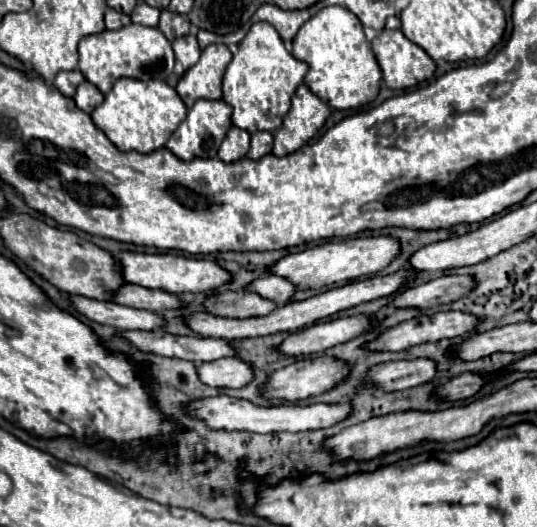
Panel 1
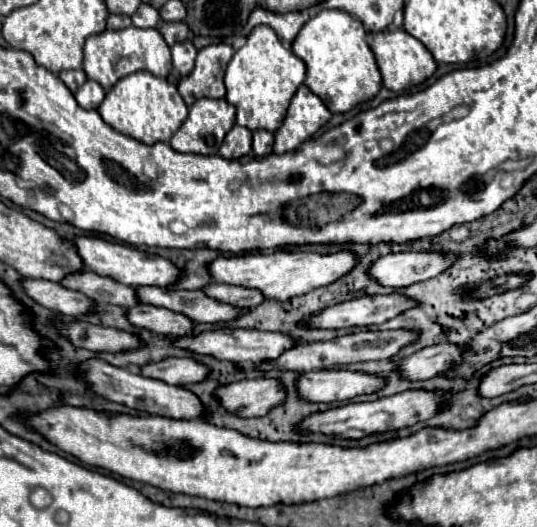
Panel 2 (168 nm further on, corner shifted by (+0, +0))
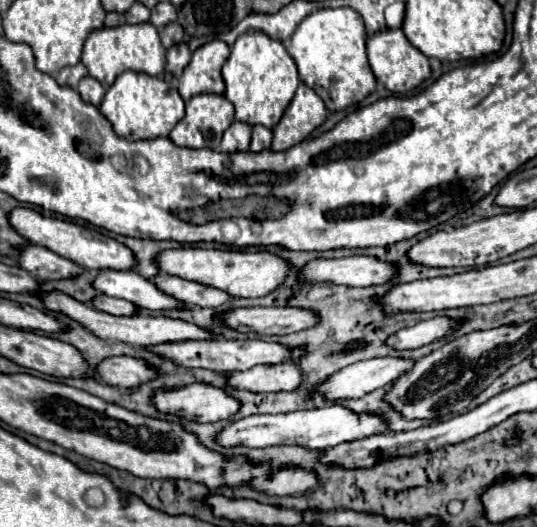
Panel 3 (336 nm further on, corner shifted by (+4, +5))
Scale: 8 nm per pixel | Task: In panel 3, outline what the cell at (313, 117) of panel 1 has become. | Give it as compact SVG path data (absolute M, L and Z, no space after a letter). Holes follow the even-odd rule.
M300 83L294 99L286 107L280 123L272 129L272 133L274 133L272 149L284 151L300 141L304 141L326 119L326 113L328 113L328 109L326 109L324 101L316 95L316 91L310 89L308 85Z

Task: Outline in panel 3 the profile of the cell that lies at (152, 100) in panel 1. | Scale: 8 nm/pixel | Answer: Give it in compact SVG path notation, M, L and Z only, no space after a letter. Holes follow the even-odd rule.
M124 71L106 91L104 101L100 105L100 113L112 123L114 131L122 137L156 139L156 137L168 137L174 125L184 117L184 99L180 97L178 89L172 83L160 77L136 71Z

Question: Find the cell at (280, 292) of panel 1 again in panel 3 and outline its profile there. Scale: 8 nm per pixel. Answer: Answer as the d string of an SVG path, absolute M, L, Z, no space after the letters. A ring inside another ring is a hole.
M158 275L154 277L156 285L160 285L160 289L164 289L164 293L188 303L190 307L198 305L198 307L220 307L222 303L226 303L228 299L232 299L226 291L198 283L198 281L188 281L182 277L174 277L174 275Z

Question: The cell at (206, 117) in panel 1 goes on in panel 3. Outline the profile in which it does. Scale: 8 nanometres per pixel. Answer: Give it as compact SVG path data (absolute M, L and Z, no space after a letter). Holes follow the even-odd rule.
M196 95L186 103L186 115L184 119L170 131L170 139L178 147L208 147L212 151L220 151L220 139L222 133L228 129L228 125L234 121L234 105L224 95Z

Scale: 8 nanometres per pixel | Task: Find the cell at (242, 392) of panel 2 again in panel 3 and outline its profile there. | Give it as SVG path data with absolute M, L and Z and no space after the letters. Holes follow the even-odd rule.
M192 383L182 389L158 393L154 397L154 405L164 413L178 413L184 419L208 423L232 419L240 411L242 401L226 393L222 387Z

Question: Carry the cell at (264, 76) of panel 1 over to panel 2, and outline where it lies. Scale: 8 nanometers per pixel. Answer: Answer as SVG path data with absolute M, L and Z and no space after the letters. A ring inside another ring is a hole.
M258 26L248 36L246 44L236 50L226 68L226 100L236 108L236 122L240 126L248 130L276 132L280 128L280 122L284 122L284 114L290 106L292 94L296 94L304 78L304 62L294 56L289 48L284 47L284 43L278 40L276 32L270 26Z

